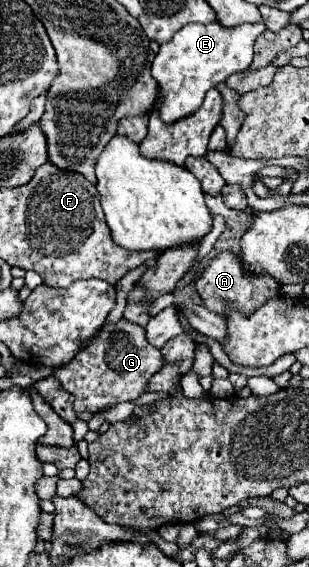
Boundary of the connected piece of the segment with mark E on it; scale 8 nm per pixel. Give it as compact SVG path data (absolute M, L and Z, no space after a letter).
M217 20L211 24L189 24L179 28L175 36L161 46L151 64L151 74L159 82L159 96L163 96L163 106L159 108L163 122L173 122L193 114L203 104L209 88L225 82L229 74L249 68L255 56L255 40L265 30L265 20L233 28L217 24Z

